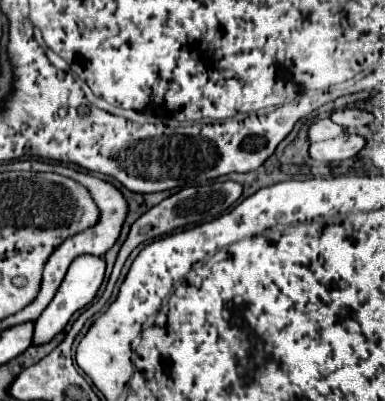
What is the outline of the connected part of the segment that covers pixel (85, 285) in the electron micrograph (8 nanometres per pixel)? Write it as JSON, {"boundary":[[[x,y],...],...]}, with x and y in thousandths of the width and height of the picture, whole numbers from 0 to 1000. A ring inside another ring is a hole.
{"boundary":[[[203,636],[187,661],[177,666],[177,681],[156,711],[156,721],[145,726],[140,746],[130,751],[130,761],[109,776],[109,786],[94,800],[94,820],[88,820],[88,850],[94,860],[130,850],[145,830],[156,830],[166,820],[166,810],[177,805],[177,796],[208,776],[213,766],[223,766],[244,736],[255,731],[265,701],[270,701],[270,676],[275,676],[275,646],[270,641],[249,641],[249,636]]]}

